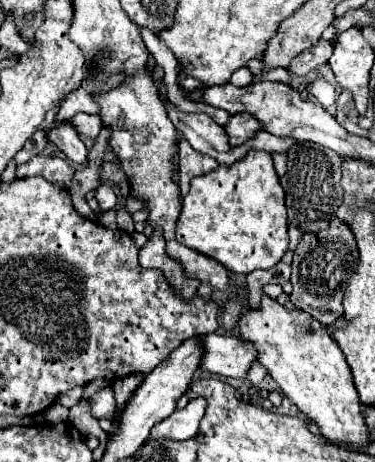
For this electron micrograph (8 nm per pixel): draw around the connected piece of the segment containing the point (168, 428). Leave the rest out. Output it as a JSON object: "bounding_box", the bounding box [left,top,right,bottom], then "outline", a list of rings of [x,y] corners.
{"bounding_box":[151,397,205,439],"outline":[[[195,397],[191,399],[183,409],[173,411],[167,419],[159,421],[153,431],[151,437],[171,437],[171,439],[191,439],[197,435],[199,431],[199,423],[205,415],[205,397]]]}

